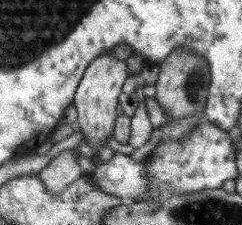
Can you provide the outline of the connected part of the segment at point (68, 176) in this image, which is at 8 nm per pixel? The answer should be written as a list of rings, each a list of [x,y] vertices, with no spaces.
[[[63,150],[56,158],[53,158],[45,168],[37,173],[47,193],[61,193],[67,188],[67,184],[77,180],[81,173],[77,164],[76,150]]]

